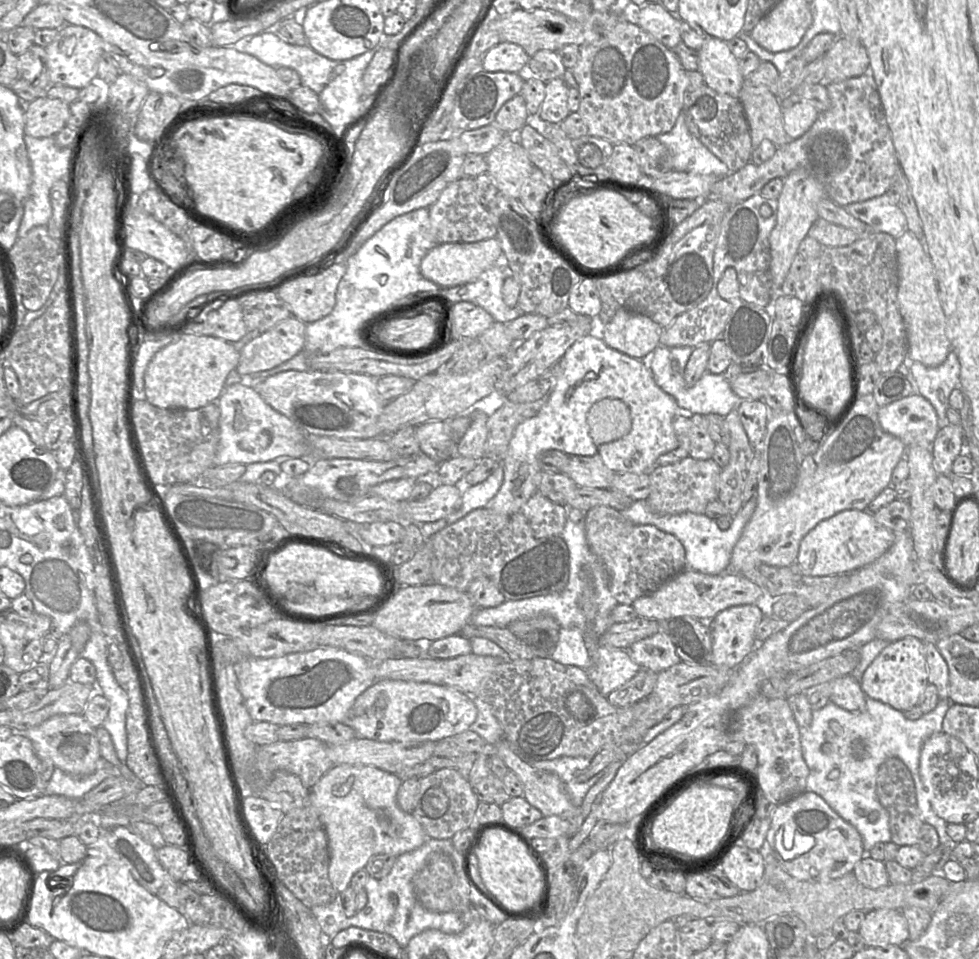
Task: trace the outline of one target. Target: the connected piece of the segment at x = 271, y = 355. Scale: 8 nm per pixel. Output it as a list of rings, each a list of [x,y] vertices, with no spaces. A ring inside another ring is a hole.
[[[291,316],[247,342],[240,351],[236,367],[240,375],[249,375],[290,360],[304,349],[306,324]]]

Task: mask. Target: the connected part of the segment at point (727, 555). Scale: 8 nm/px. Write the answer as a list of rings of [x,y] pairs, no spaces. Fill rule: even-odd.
[[[757,492],[752,498],[750,498],[748,502],[744,503],[739,512],[732,517],[732,524],[726,530],[721,530],[718,527],[716,521],[714,519],[707,517],[705,514],[695,514],[691,512],[686,512],[677,515],[655,514],[650,511],[645,500],[635,500],[629,507],[627,507],[621,512],[629,522],[635,525],[653,525],[657,527],[659,530],[677,537],[685,548],[686,564],[688,569],[708,575],[719,575],[721,573],[726,572],[729,569],[733,548],[740,539],[745,526],[752,517],[756,505],[757,505]]]

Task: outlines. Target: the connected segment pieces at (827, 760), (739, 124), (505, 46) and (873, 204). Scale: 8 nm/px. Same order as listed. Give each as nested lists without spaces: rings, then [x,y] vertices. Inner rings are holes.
[[[866,696],[865,700],[866,709],[863,712],[851,712],[829,701],[823,708],[813,711],[812,722],[808,727],[801,728],[802,755],[809,769],[806,791],[821,796],[841,818],[857,829],[862,837],[865,856],[876,843],[886,844],[892,841],[889,813],[879,802],[876,779],[878,769],[885,760],[892,757],[900,759],[912,775],[922,821],[936,829],[939,842],[947,849],[935,866],[935,869],[943,870],[944,865],[951,859],[956,843],[947,833],[948,823],[936,814],[928,800],[928,792],[920,776],[920,753],[924,742],[942,731],[944,717],[952,702],[949,698],[941,699],[929,713],[919,719],[909,720],[902,711],[888,704],[869,696]],[[831,721],[840,724],[842,735],[836,735],[832,731]],[[855,742],[863,744],[862,755],[856,755]],[[873,811],[879,813],[875,823],[868,819]]]
[[[704,84],[695,91],[686,91],[681,113],[689,132],[722,161],[730,173],[739,171],[751,161],[750,127],[739,97],[720,94]]]
[[[500,42],[484,55],[482,67],[487,72],[511,72],[524,74],[530,56],[525,50],[511,42]]]
[[[885,196],[843,207],[850,215],[865,223],[871,232],[882,232],[894,239],[907,229],[907,220],[898,205],[889,203]]]

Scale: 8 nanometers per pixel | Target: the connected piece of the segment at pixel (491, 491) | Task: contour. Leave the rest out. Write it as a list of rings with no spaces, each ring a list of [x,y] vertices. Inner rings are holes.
[[[501,463],[483,482],[474,486],[463,485],[461,506],[458,510],[449,515],[448,525],[459,521],[471,511],[485,508],[488,502],[493,499],[500,490],[503,479],[504,471]]]

